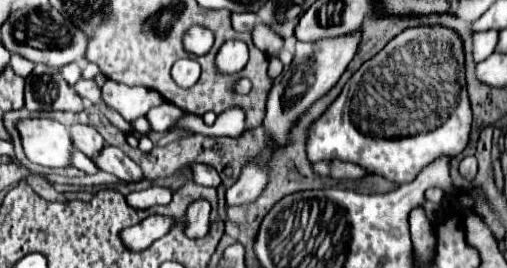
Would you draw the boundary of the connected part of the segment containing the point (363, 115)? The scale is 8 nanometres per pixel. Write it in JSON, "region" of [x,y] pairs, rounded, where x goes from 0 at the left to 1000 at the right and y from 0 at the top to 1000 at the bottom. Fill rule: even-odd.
{"region":[[[824,93],[785,123],[757,168],[753,190],[714,235],[714,250],[690,287],[675,347],[611,466],[604,556],[615,608],[671,593],[702,608],[726,646],[793,690],[817,675],[817,660],[860,586],[895,586],[911,571],[923,534],[927,466],[931,407],[919,332],[915,168],[907,131],[895,108],[872,93]]]}

